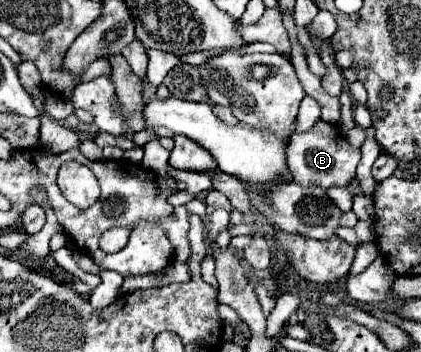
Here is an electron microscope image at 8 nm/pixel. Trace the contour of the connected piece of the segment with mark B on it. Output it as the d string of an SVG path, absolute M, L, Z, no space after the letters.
M317 121L307 133L291 135L287 143L287 165L293 173L293 181L299 185L319 185L323 189L335 185L349 185L355 179L355 167L361 159L361 149L351 147L337 129L325 121Z

